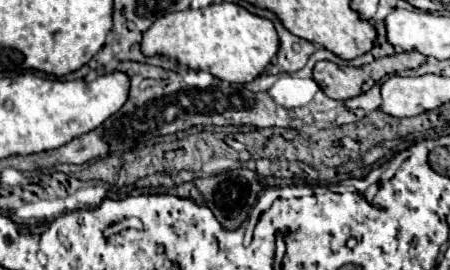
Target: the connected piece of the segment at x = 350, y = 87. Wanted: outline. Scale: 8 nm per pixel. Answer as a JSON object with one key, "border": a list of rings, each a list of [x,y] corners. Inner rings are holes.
{"border":[[[401,52],[401,54],[393,54],[393,56],[385,56],[385,58],[377,58],[371,64],[365,64],[361,68],[349,68],[349,66],[337,66],[335,62],[317,62],[313,68],[313,78],[317,80],[317,84],[321,86],[321,90],[333,98],[333,100],[349,100],[355,98],[363,92],[367,92],[369,88],[373,88],[381,78],[385,78],[387,74],[399,74],[407,68],[419,68],[421,64],[425,64],[425,56],[419,52]]]}

